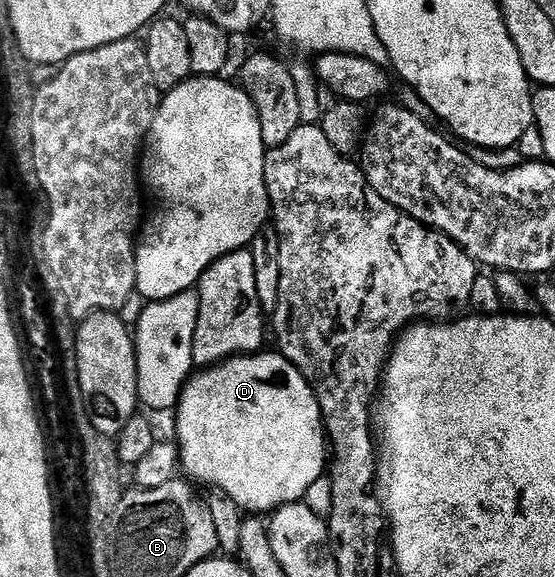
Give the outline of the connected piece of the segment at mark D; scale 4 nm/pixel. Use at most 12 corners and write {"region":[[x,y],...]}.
{"region":[[278,352],[192,373],[182,473],[263,516],[324,477],[311,385]]}

